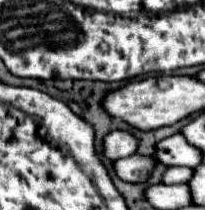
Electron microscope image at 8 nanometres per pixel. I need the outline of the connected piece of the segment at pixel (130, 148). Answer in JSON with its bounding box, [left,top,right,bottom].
[104,131,138,161]

